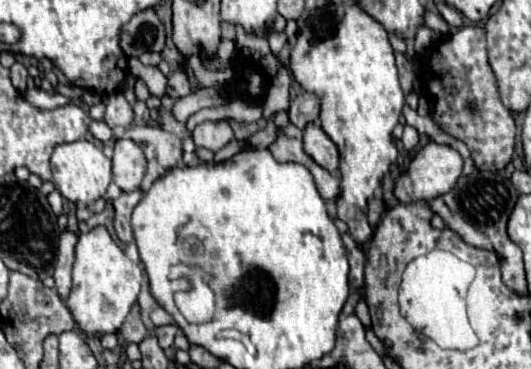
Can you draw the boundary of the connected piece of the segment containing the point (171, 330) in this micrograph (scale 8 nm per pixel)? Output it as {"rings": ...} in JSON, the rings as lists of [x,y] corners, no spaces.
{"rings":[[[165,325],[165,327],[157,327],[157,329],[155,329],[155,337],[159,339],[161,349],[173,347],[173,339],[175,339],[177,331],[179,331],[177,325]]]}

